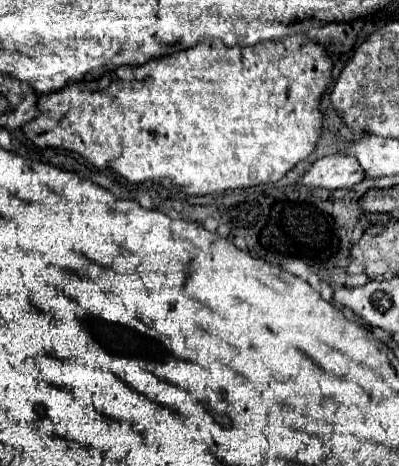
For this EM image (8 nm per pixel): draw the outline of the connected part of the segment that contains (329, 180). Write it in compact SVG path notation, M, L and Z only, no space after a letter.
M332 154L318 158L310 170L304 172L304 176L298 180L300 186L312 186L312 188L352 188L354 184L362 182L362 168L358 166L354 156L346 154Z

